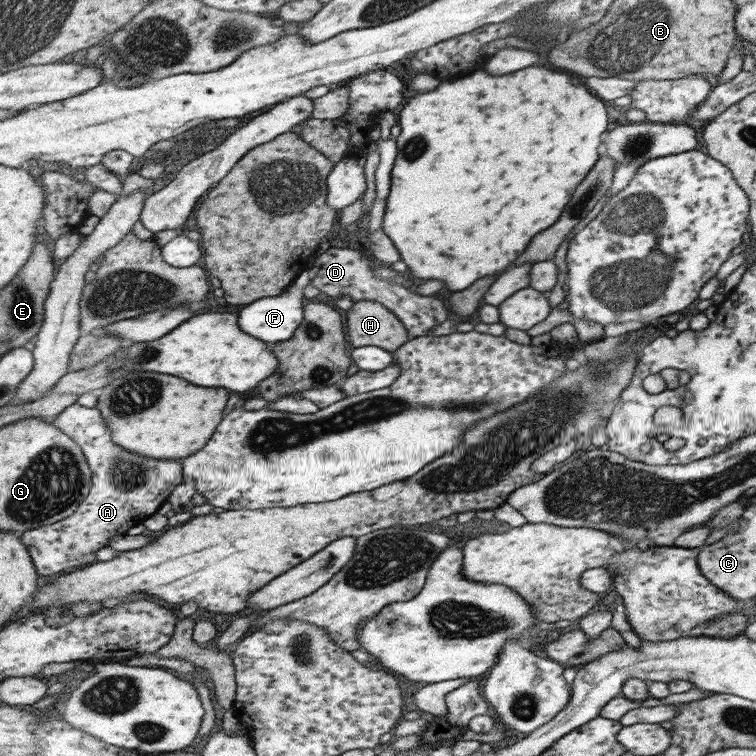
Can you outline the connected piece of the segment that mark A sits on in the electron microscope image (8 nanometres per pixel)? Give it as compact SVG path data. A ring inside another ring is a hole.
M72 404L54 418L53 424L82 446L94 474L94 485L88 497L70 517L21 535L38 573L59 577L96 563L95 552L108 546L114 536L139 530L183 482L184 464L181 459L149 458L119 446L96 406L86 408Z

